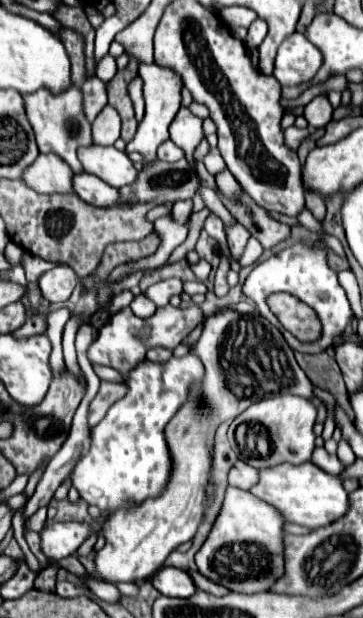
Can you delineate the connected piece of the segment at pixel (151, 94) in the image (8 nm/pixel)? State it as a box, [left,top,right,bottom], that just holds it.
[126,62,180,164]

